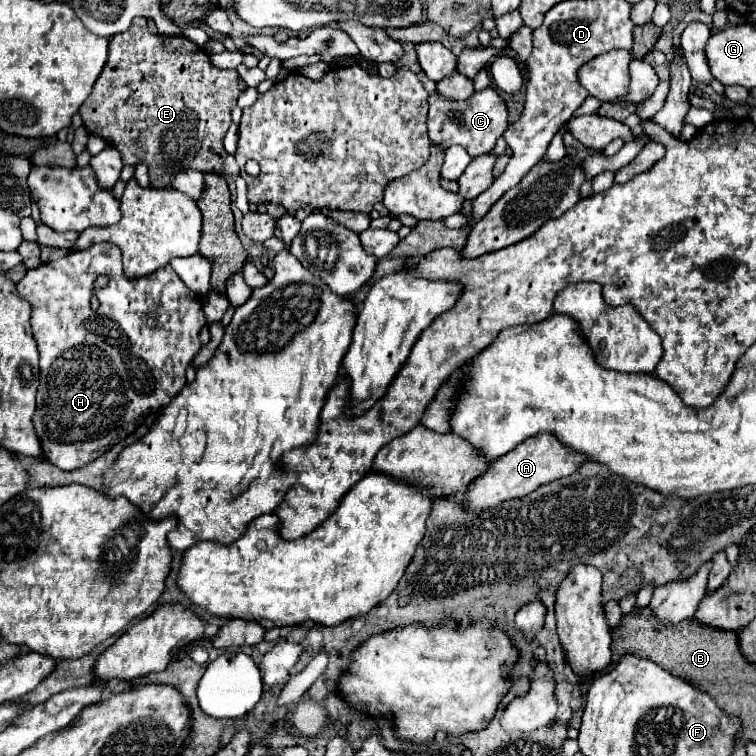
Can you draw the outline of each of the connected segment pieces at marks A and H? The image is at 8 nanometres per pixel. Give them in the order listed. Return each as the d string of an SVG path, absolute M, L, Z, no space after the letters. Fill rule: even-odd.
M546 431L540 435L534 435L532 439L526 439L520 443L512 453L500 457L498 461L492 461L492 467L478 479L474 479L466 491L466 507L474 511L484 511L488 507L496 507L510 499L520 499L532 491L536 491L540 485L562 479L572 475L584 463L584 455L576 455L576 451L568 451L564 443L556 443L552 435Z
M94 243L88 249L80 249L74 253L68 253L62 259L50 261L50 263L42 263L36 269L30 269L24 279L18 283L18 293L32 305L32 331L38 343L38 353L40 353L40 387L38 387L38 397L36 397L36 413L34 413L34 427L36 427L36 435L42 443L44 449L44 457L60 467L62 471L74 471L80 469L84 465L88 465L90 461L102 457L114 443L118 443L120 439L128 437L130 433L134 433L152 413L160 411L164 405L170 403L170 399L174 399L182 387L186 385L186 369L190 365L190 361L196 357L196 353L202 349L200 343L200 329L206 325L204 319L204 311L202 311L202 301L196 293L188 291L188 287L182 283L182 279L176 275L176 271L172 271L172 267L160 267L160 271L154 271L152 275L140 277L140 279L128 279L122 271L122 257L120 257L120 249L114 243ZM100 275L108 277L108 285L102 289L96 289L94 283ZM96 295L100 301L100 307L96 311L90 309L90 297Z

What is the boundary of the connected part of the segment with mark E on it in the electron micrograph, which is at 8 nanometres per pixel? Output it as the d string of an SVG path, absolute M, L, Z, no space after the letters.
M136 17L136 19L132 21L132 27L130 27L128 31L124 31L124 33L120 33L120 35L114 35L114 37L110 39L110 57L108 57L108 63L106 63L106 67L104 67L100 79L94 83L94 89L92 89L90 97L88 97L88 99L84 101L84 105L80 107L80 115L82 115L84 127L88 129L88 133L102 137L106 143L110 143L112 147L116 147L116 149L120 151L124 165L132 165L132 167L134 167L134 165L138 165L138 163L144 161L144 163L150 167L150 181L152 181L152 187L166 187L168 181L170 181L170 177L176 175L178 171L184 171L186 167L192 167L192 169L196 169L196 171L218 171L218 175L234 175L234 177L240 175L240 167L238 167L236 159L234 159L232 155L228 155L226 149L224 149L224 145L222 145L224 135L226 135L228 127L232 125L232 121L230 121L230 111L232 111L232 107L236 105L238 95L240 95L240 89L238 89L238 71L236 71L236 69L224 71L224 69L214 67L214 65L210 63L208 53L206 53L202 47L198 47L196 43L188 41L186 37L182 37L182 35L180 35L180 37L152 35L152 33L148 31L148 27L146 27L146 19L144 19L144 17Z

